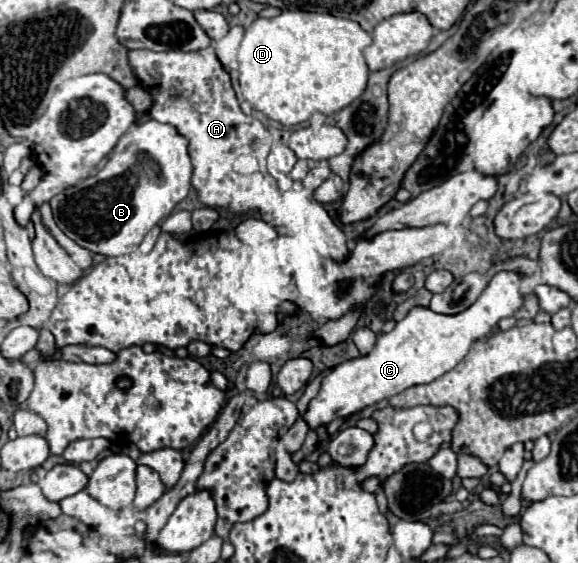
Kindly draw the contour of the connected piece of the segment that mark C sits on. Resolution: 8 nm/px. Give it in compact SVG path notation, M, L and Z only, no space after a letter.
M514 270L494 274L478 300L466 308L466 312L458 312L458 316L442 316L424 306L412 308L392 332L378 336L376 346L368 356L358 356L332 368L332 372L322 380L318 396L310 400L304 420L310 424L310 428L318 428L332 422L336 416L350 418L410 386L430 384L432 380L440 378L460 364L476 340L492 334L502 318L514 316L514 312L524 304L524 296L518 290L522 278L524 276Z

